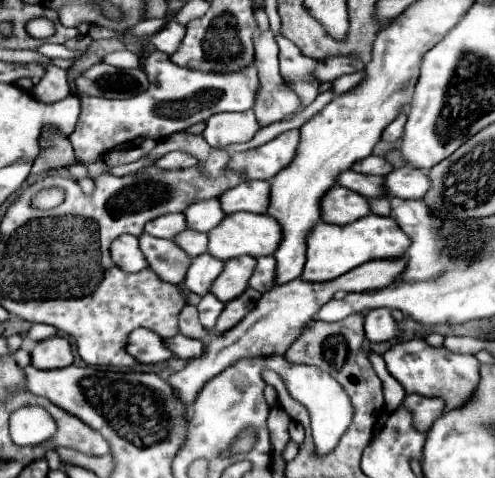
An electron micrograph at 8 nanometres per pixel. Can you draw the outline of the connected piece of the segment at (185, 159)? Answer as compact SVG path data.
M170 151L162 159L158 159L158 167L162 167L162 169L184 169L184 167L192 167L196 163L198 163L198 159L184 151Z

